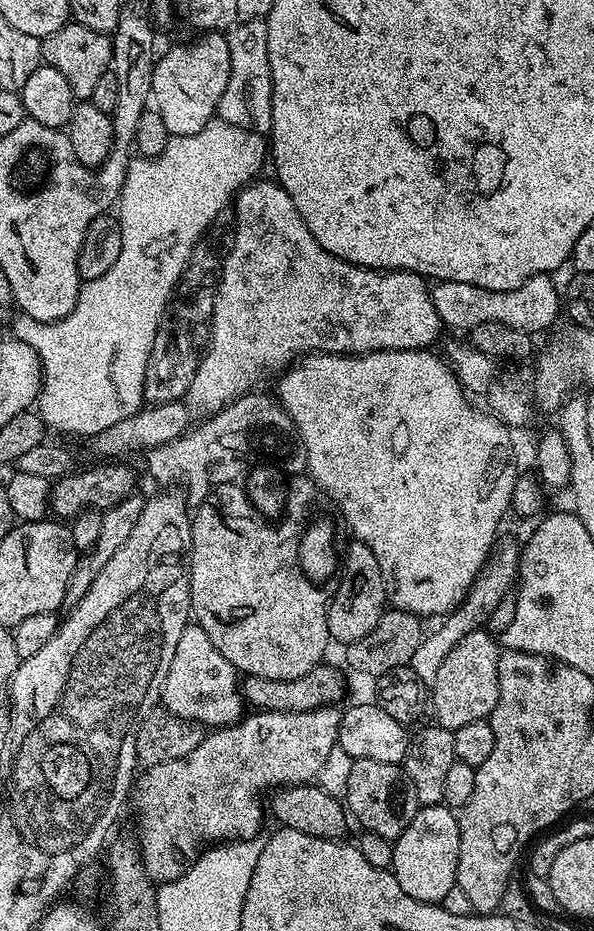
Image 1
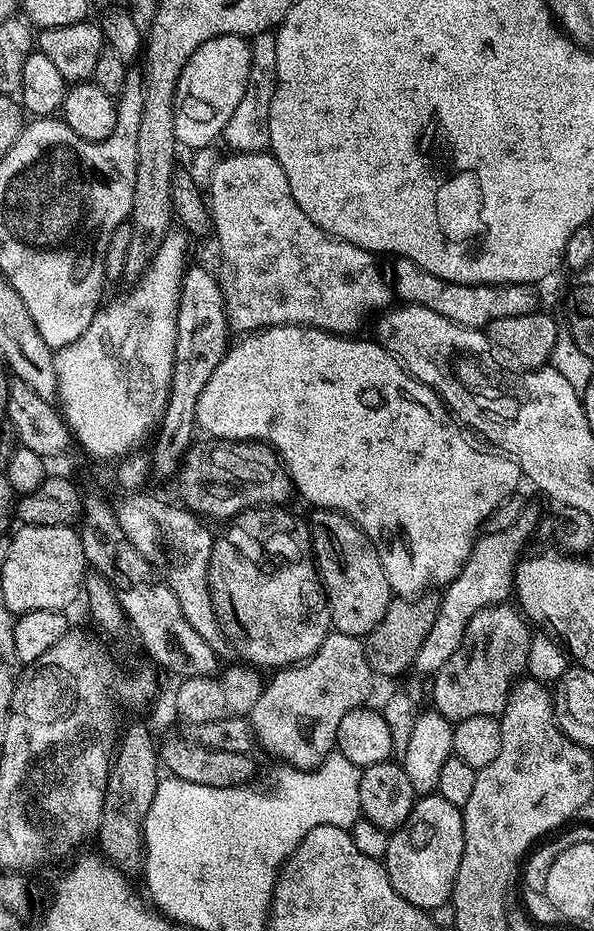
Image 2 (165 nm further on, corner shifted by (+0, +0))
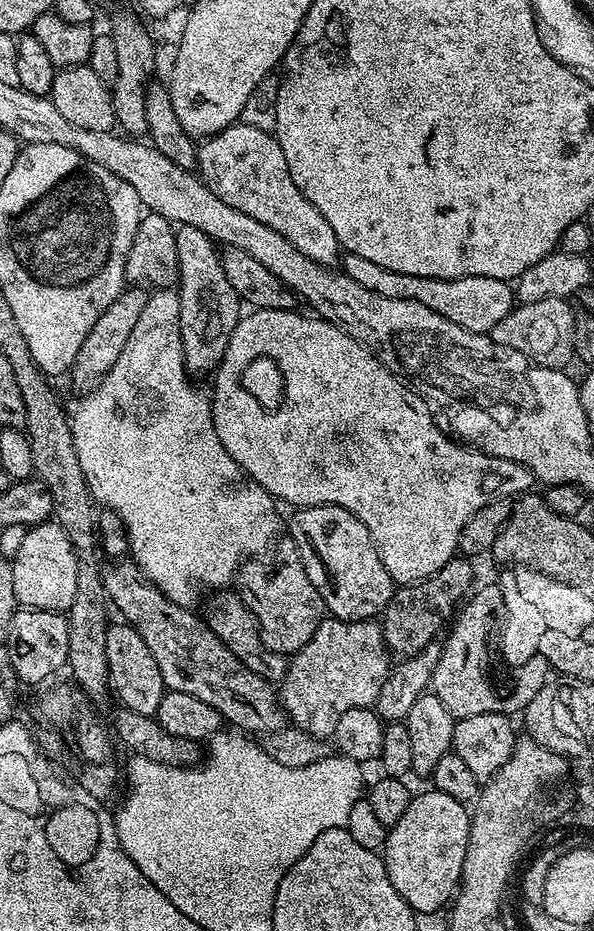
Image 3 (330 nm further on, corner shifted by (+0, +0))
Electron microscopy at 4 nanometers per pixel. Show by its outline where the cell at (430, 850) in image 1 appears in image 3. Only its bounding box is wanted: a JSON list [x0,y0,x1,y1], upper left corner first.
[382,790,469,913]

